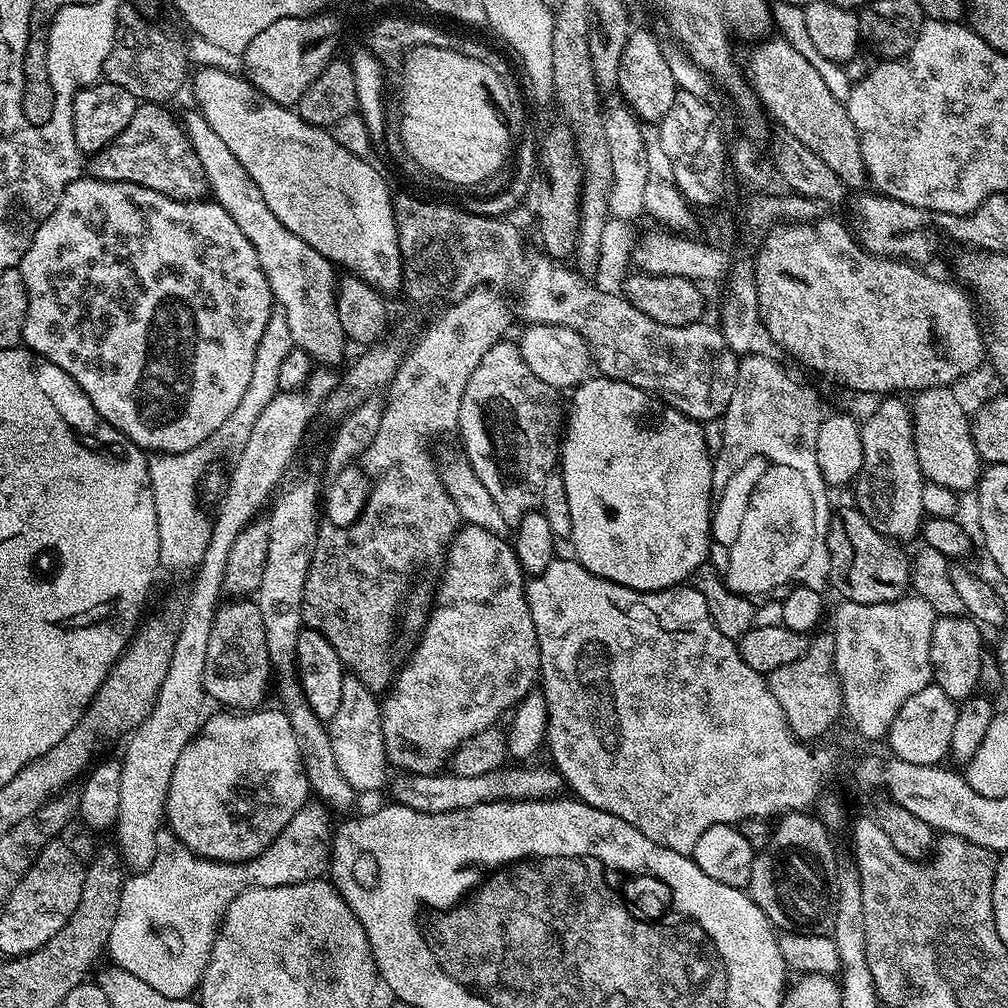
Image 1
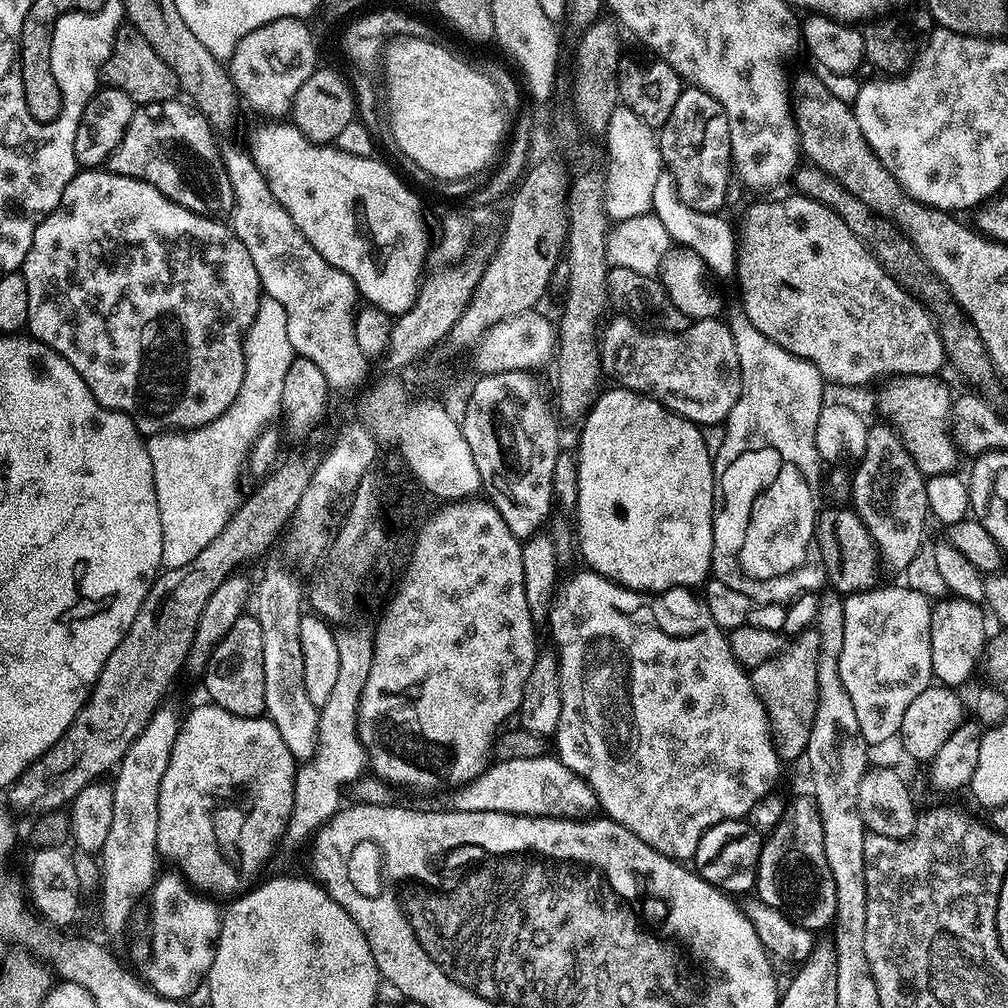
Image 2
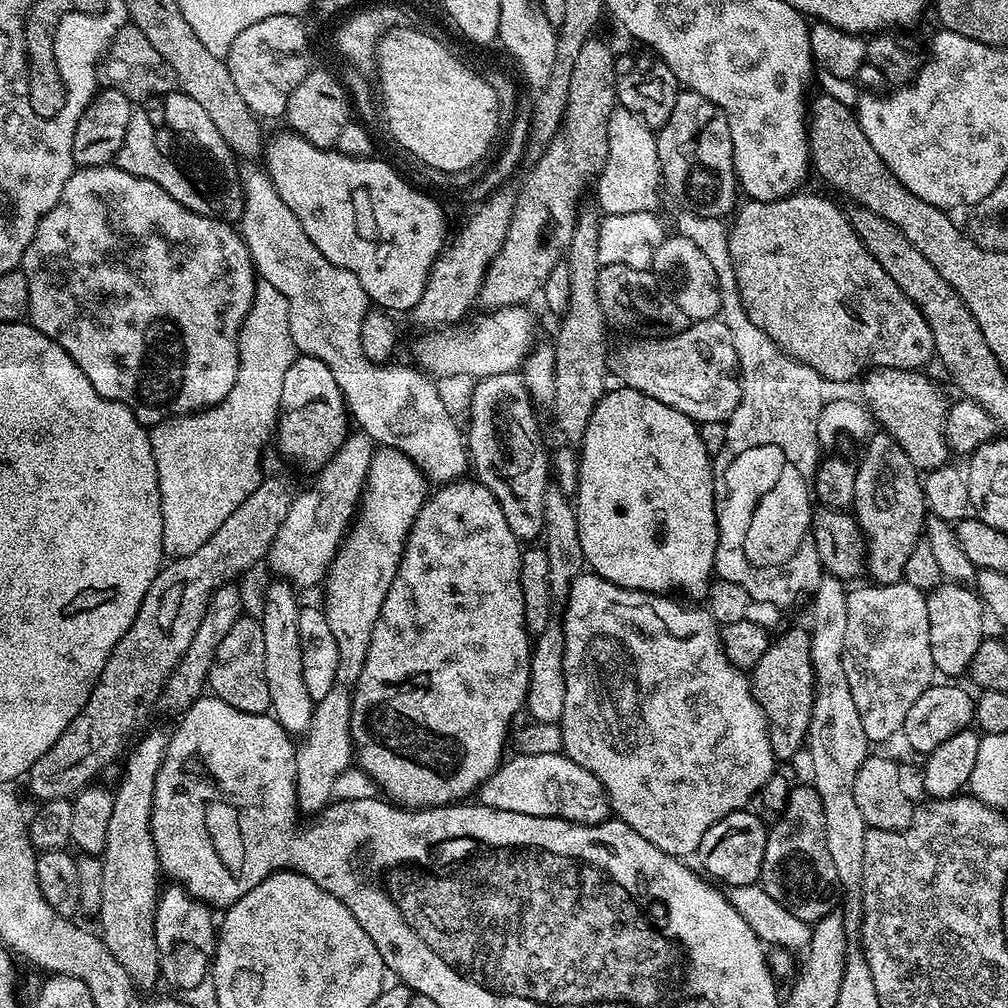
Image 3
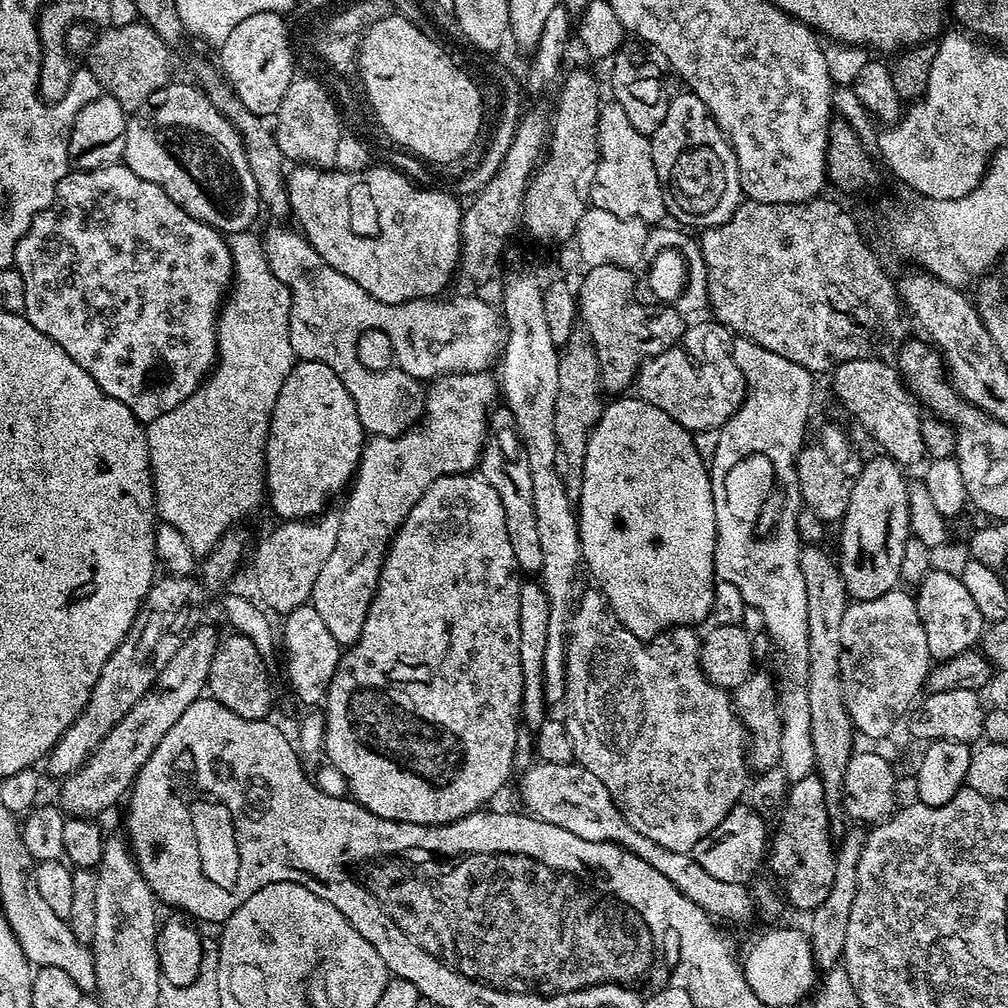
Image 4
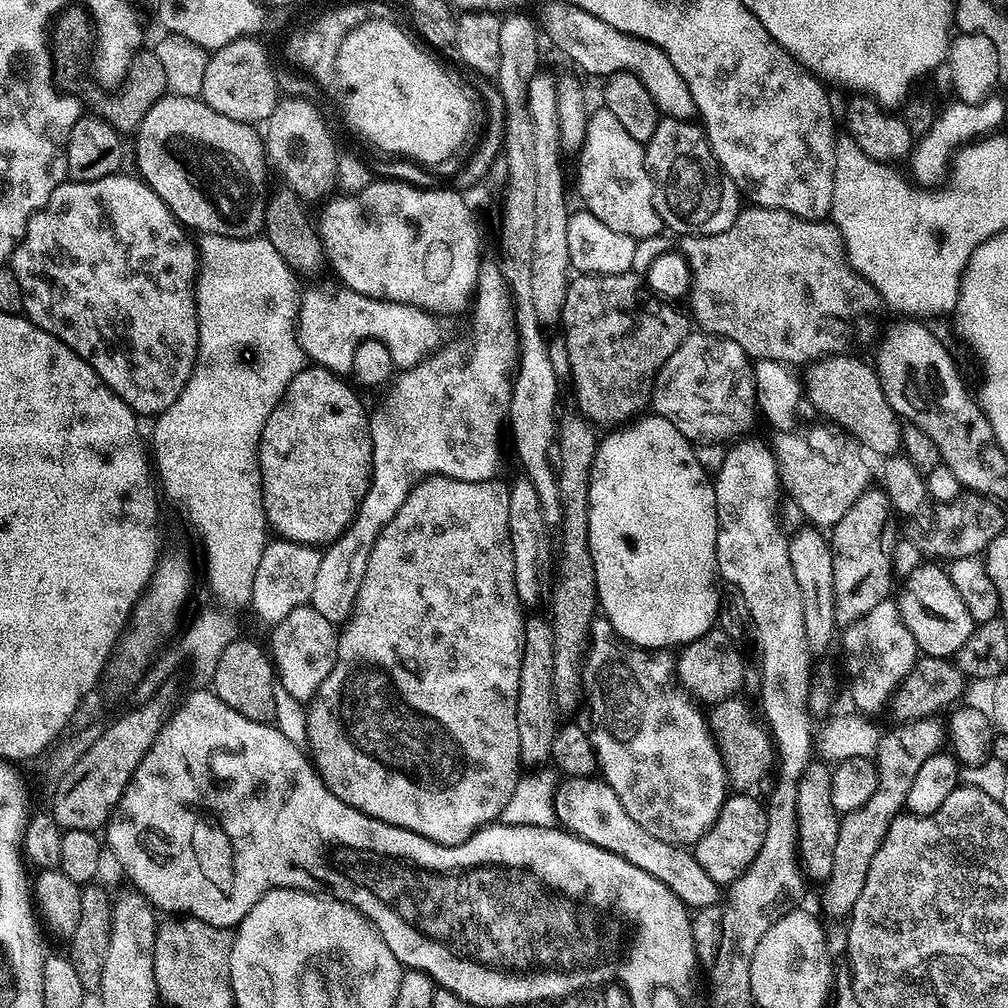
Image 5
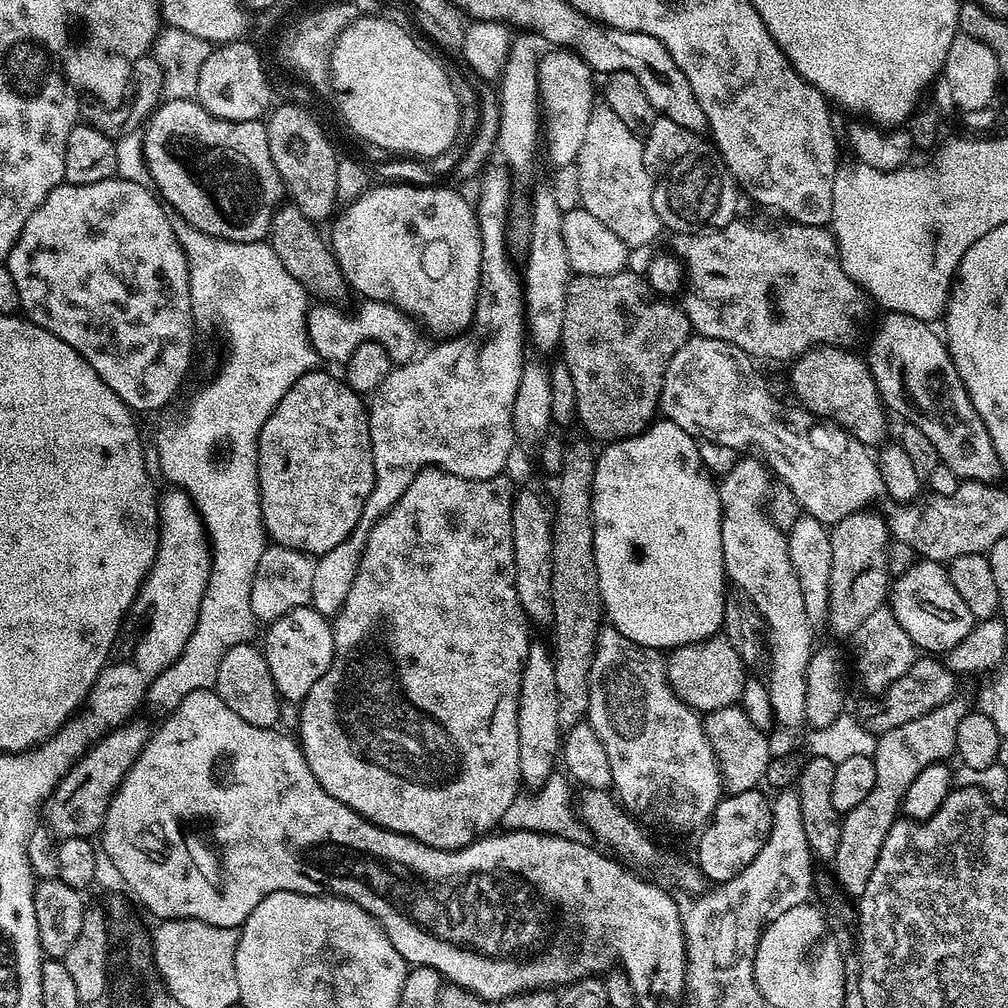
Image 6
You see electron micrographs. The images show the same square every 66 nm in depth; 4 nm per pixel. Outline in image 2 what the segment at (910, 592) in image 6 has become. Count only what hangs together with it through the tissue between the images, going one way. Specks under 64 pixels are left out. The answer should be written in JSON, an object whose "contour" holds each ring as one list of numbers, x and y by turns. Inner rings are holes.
{"contour":[[944,598,932,609,930,622,930,657,933,659,932,675,941,685,953,690,959,689,976,668,981,667,986,647,986,631,984,632,985,609,981,605,959,598]]}

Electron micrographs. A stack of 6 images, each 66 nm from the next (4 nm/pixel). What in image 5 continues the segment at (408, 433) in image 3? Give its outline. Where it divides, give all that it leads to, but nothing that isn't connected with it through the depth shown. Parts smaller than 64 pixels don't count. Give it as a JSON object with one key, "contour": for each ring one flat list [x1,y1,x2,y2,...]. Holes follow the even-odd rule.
{"contour":[[331,283,318,284,301,293,296,336,298,345,315,365,336,375,351,373,354,353,361,341,379,340,384,328,388,328,388,316,396,316,396,312,402,312,402,316,420,316,424,310,414,304,370,298,339,283]]}

